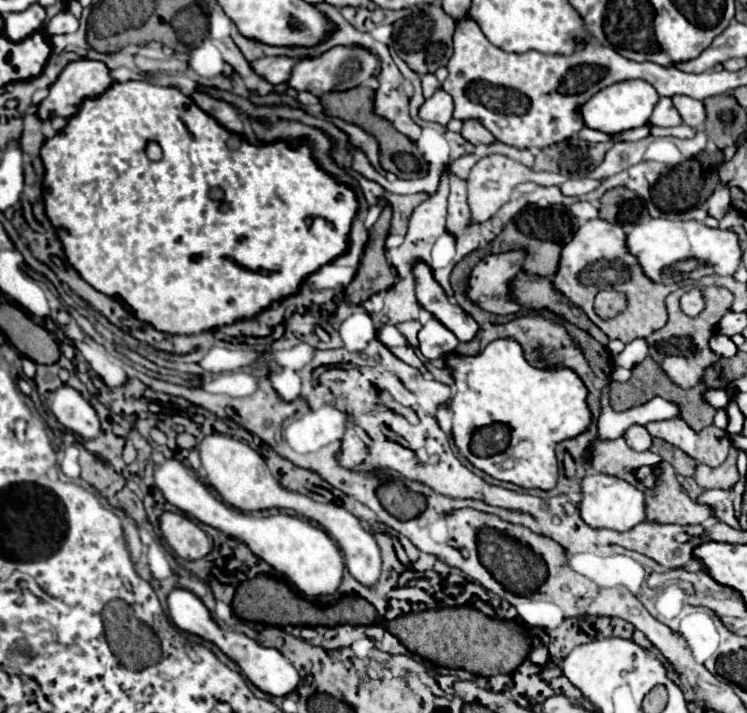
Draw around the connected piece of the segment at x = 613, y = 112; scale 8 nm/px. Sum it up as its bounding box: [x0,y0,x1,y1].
[580,79,660,135]

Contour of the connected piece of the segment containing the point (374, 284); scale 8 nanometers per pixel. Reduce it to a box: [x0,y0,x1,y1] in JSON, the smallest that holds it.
[346,205,396,305]

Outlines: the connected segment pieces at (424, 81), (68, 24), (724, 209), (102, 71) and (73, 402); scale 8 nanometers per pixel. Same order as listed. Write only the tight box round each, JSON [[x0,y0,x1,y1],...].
[[421,73,440,99],[44,11,78,35],[704,187,730,219],[36,59,112,121],[50,385,100,439]]

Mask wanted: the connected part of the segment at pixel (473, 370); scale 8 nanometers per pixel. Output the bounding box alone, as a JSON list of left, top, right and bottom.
[446,339,592,491]

